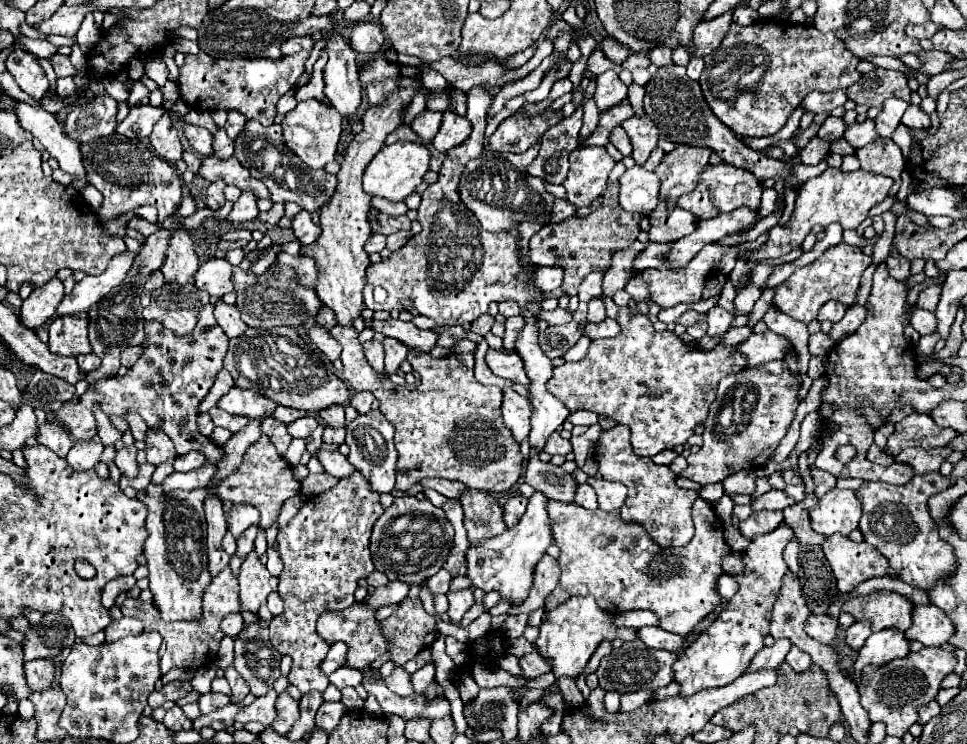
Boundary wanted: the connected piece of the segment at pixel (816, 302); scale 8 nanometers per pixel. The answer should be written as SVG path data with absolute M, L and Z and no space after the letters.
M840 242L836 246L830 246L818 260L812 264L798 268L784 284L776 286L776 296L774 296L774 306L786 312L788 316L810 324L816 318L816 312L820 304L826 300L838 300L844 306L852 306L856 302L856 294L862 282L864 270L872 264L872 256L866 256L860 248L850 246L846 242Z

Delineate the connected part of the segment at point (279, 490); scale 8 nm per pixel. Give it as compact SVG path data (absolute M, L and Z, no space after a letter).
M262 434L260 440L246 450L240 468L234 474L230 474L224 480L220 480L220 484L216 484L214 488L210 488L210 492L212 490L214 490L216 496L220 496L222 502L228 500L232 504L240 504L240 502L252 504L262 514L260 528L270 528L276 522L282 504L288 498L300 494L300 482L294 478L292 466L276 452L276 448L272 446L270 438L266 434Z

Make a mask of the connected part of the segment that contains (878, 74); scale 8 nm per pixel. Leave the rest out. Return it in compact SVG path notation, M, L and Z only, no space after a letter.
M876 68L874 72L866 74L868 78L858 80L852 88L846 90L848 98L856 104L864 106L882 106L886 98L902 98L910 102L910 88L908 78L896 70Z

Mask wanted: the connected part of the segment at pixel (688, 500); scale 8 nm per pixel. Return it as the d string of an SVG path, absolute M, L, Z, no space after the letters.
M614 426L612 430L600 436L600 448L596 452L596 462L604 480L616 480L628 486L628 498L620 508L624 520L636 520L648 528L648 534L660 546L684 546L694 536L692 522L692 504L698 498L698 492L678 488L676 474L668 466L658 466L652 458L634 454L630 444L630 428Z

